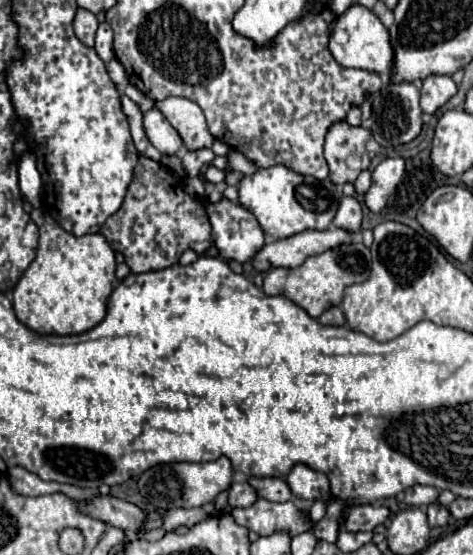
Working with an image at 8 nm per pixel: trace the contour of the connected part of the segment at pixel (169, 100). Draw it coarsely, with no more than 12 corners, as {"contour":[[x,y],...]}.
{"contour":[[184,97],[156,101],[186,149],[212,147],[202,109]]}

